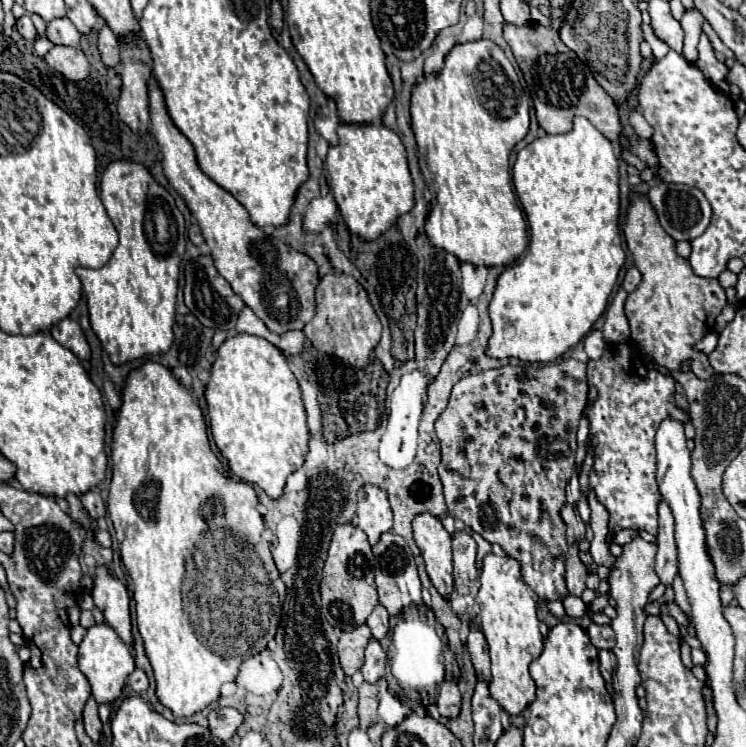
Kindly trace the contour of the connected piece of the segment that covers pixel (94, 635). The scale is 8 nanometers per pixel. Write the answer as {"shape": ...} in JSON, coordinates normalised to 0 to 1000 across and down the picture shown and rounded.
{"shape":[[[127,834],[117,842],[117,850],[111,853],[111,858],[106,863],[106,896],[117,906],[127,938],[151,941],[162,930],[168,909],[181,896],[181,888],[173,874],[173,866],[162,858],[162,853],[154,847],[154,842],[146,839],[143,834]]]}

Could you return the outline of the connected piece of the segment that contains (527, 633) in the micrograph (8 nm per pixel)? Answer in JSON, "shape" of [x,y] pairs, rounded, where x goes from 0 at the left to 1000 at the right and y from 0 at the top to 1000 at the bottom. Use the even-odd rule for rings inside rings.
{"shape":[[[653,740],[647,746],[642,778],[642,834],[655,863],[661,901],[655,925],[658,933],[682,957],[696,957],[717,936],[717,912],[709,904],[709,888],[714,885],[714,874],[728,871],[728,850],[723,847],[720,829],[720,805],[698,772],[696,751],[682,743],[669,746],[664,740]]]}

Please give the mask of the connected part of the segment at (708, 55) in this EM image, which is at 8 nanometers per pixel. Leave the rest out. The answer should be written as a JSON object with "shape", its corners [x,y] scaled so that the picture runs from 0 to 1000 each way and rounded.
{"shape":[[[940,44],[940,55],[937,55],[937,79],[934,79],[934,90],[940,90],[942,100],[953,108],[953,111],[964,111],[975,103],[975,90],[969,84],[961,82],[958,68],[950,58],[948,44]]]}

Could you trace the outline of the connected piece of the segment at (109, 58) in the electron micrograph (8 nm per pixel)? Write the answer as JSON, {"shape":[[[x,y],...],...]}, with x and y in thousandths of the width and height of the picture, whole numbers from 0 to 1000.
{"shape":[[[143,33],[133,41],[130,63],[141,90],[154,90],[160,84],[160,52],[151,47],[151,41]]]}

